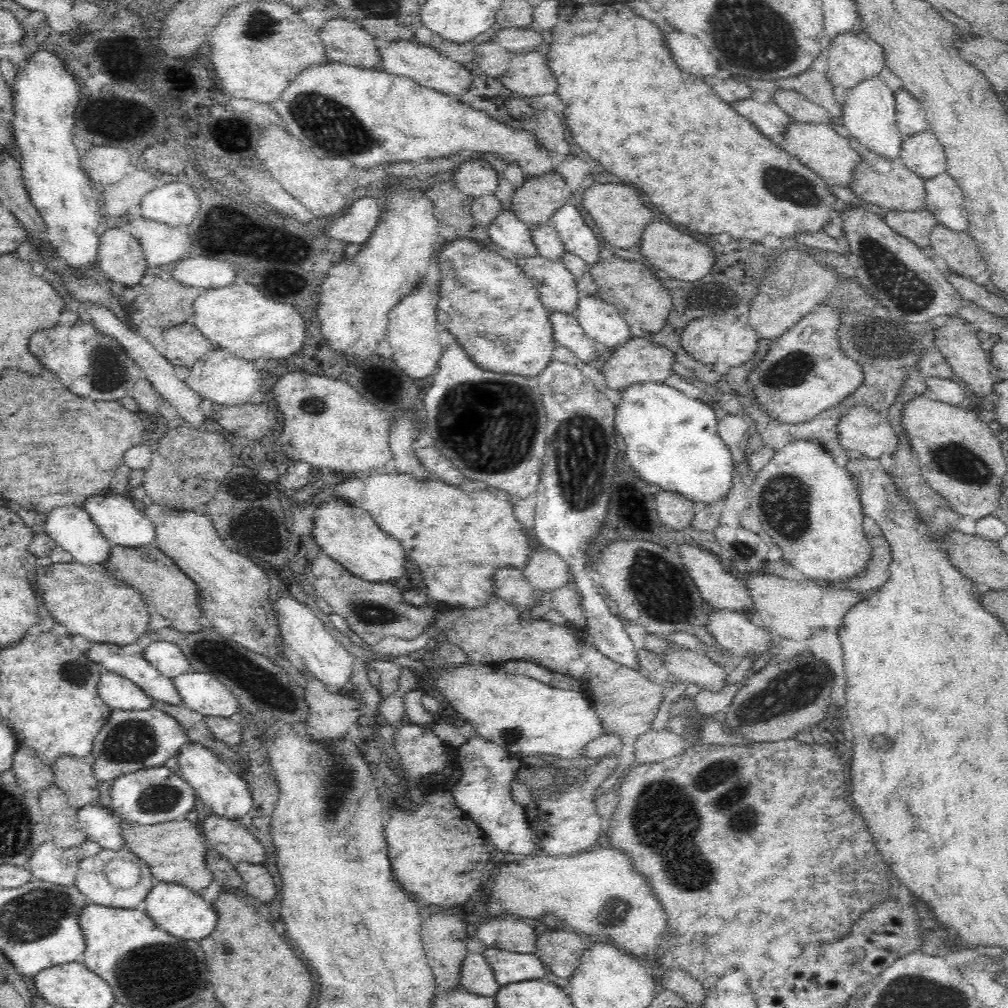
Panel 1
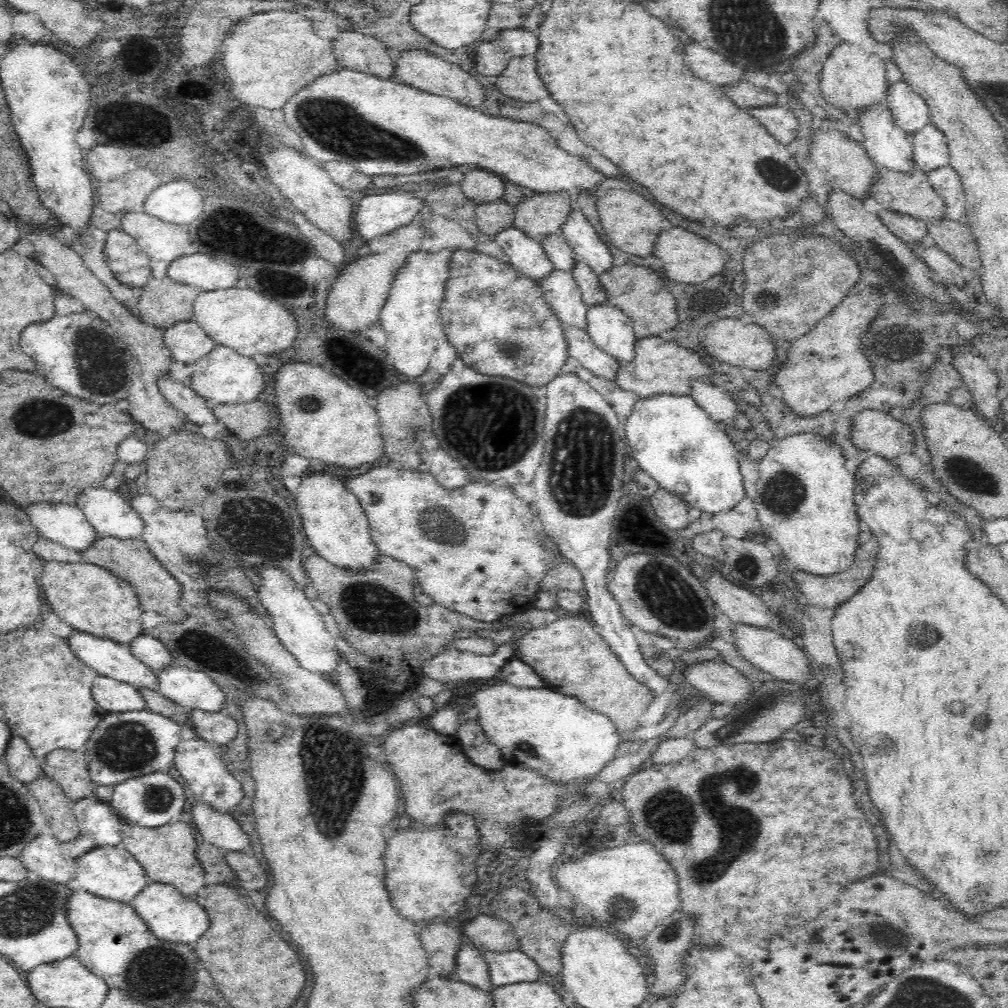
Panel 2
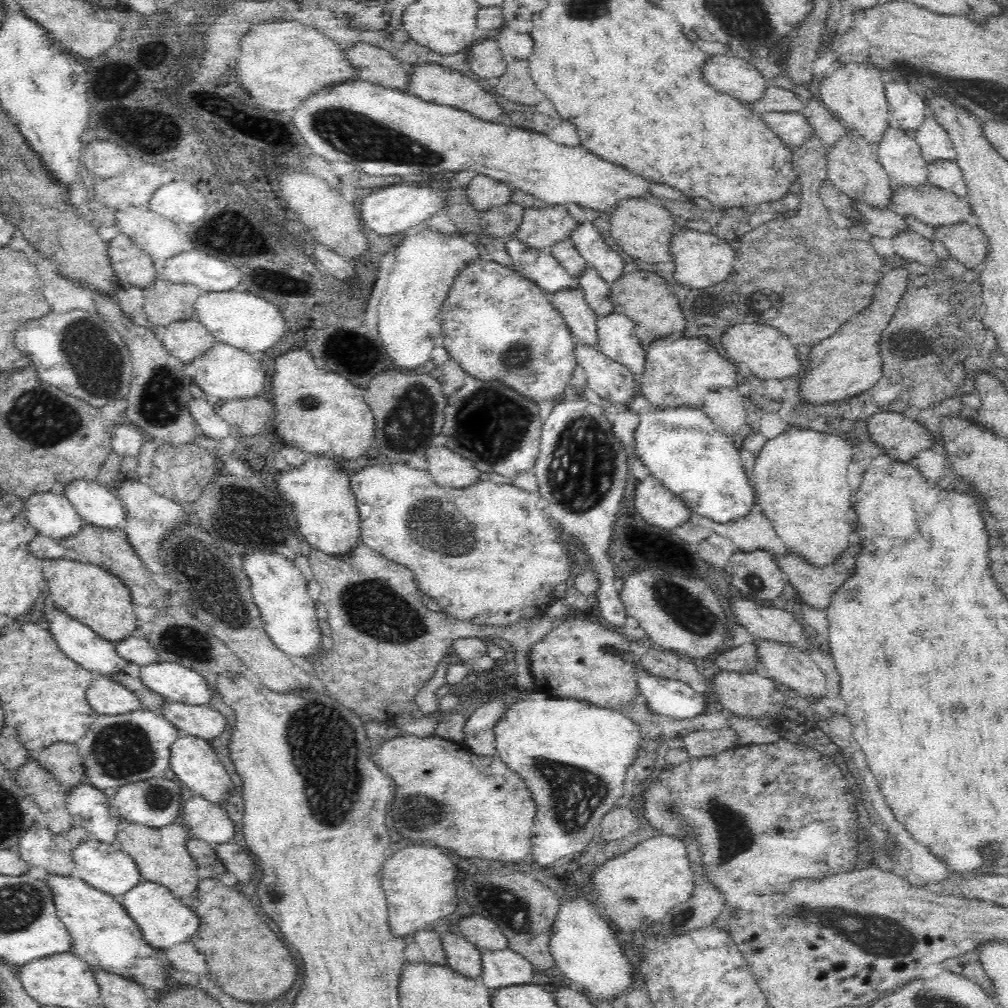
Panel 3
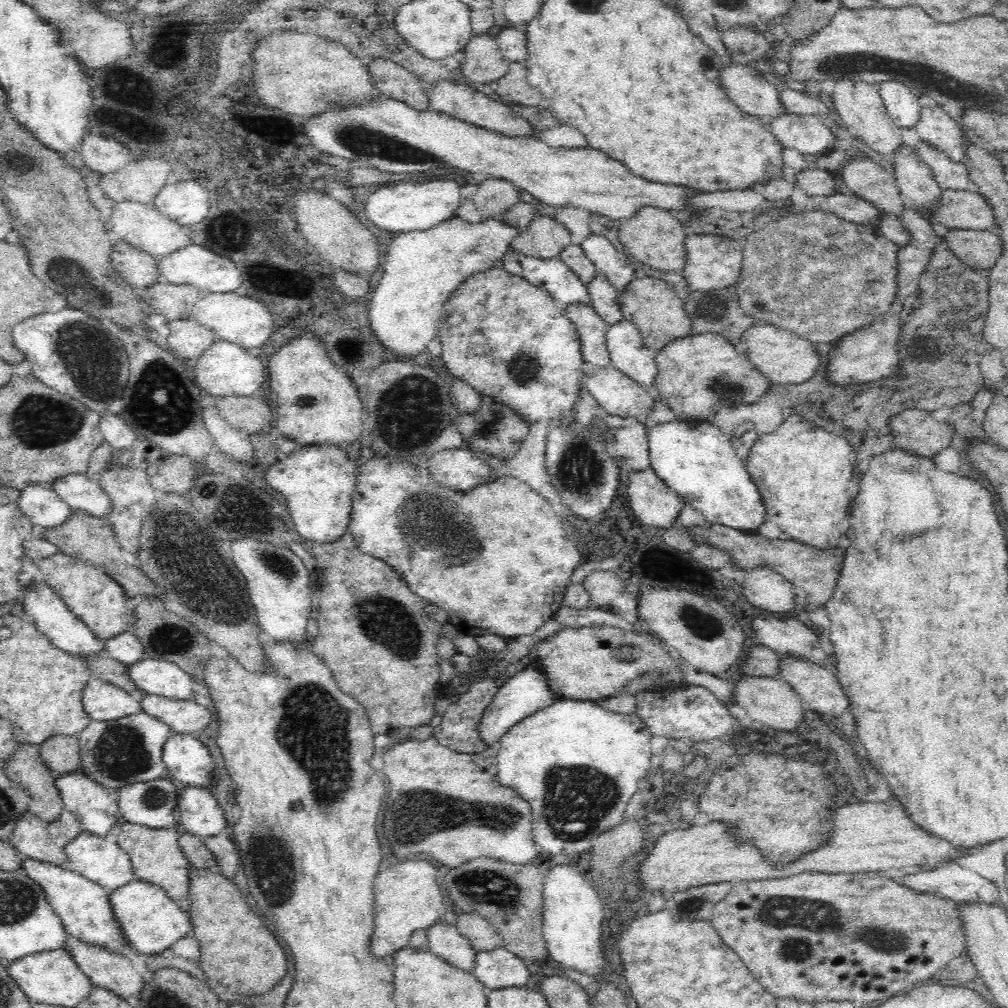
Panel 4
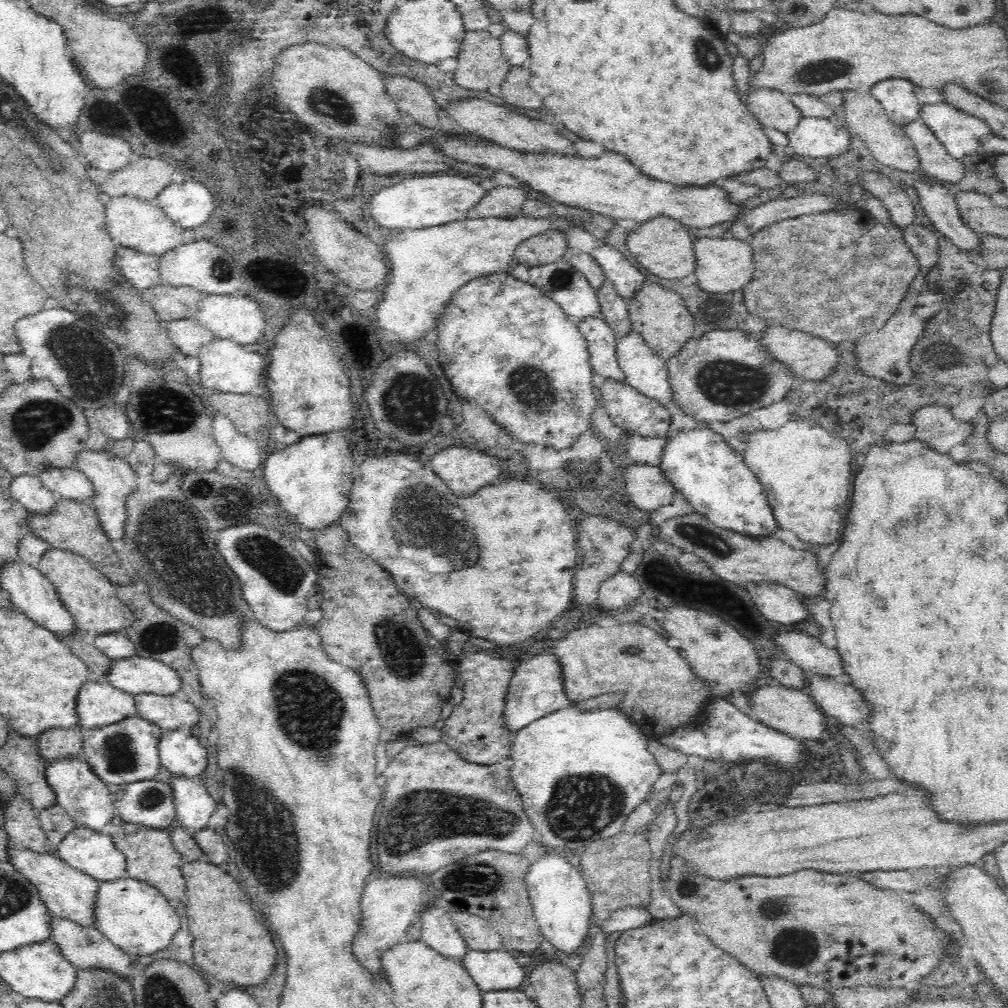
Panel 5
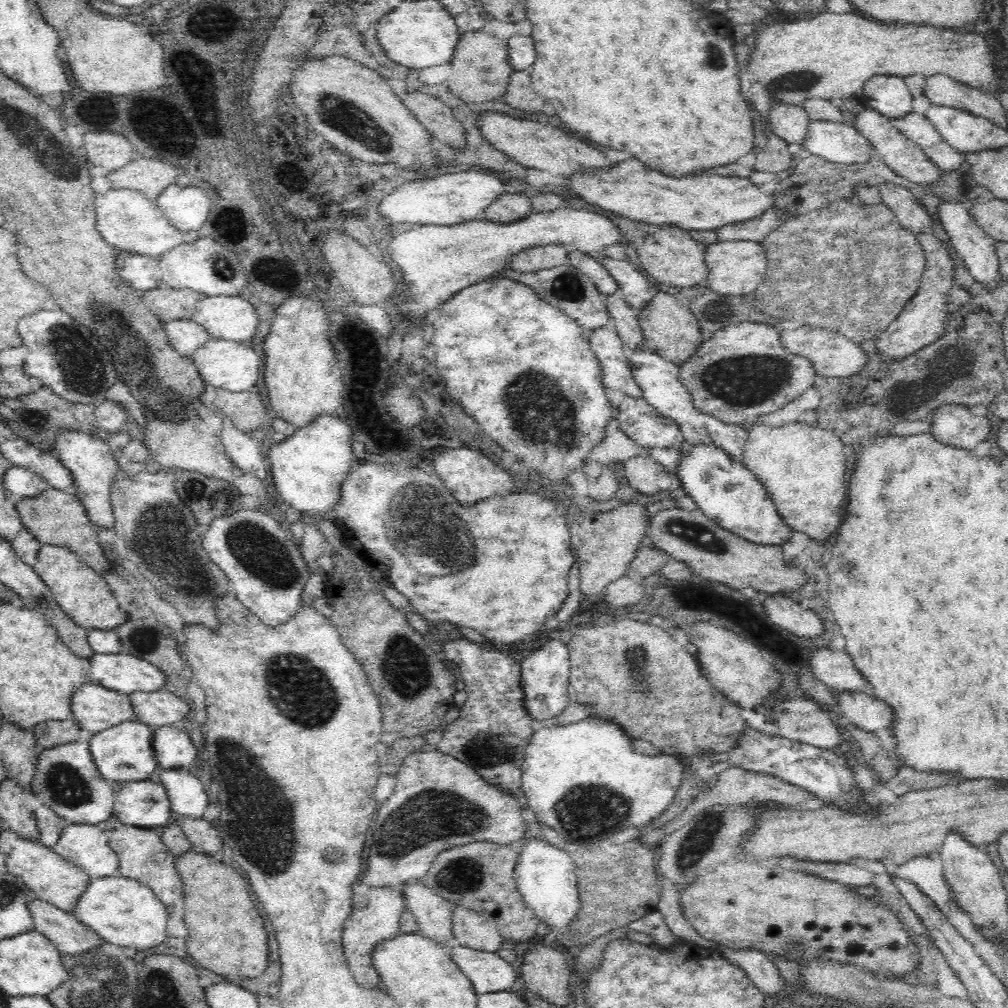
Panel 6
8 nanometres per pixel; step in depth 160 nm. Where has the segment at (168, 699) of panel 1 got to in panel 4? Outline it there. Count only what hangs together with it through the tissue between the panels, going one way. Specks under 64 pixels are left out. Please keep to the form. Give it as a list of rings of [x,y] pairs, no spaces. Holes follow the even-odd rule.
[[[45,582],[36,583],[36,586],[21,599],[21,604],[25,610],[25,617],[34,622],[40,632],[43,632],[56,648],[82,659],[105,654],[105,641],[96,640],[97,636],[92,629],[71,614],[64,601]]]

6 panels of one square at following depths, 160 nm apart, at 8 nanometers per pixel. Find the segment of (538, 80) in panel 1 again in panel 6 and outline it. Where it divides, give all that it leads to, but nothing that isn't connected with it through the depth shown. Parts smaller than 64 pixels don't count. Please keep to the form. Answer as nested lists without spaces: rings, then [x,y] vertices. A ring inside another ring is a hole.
[[[530,70],[516,71],[512,74],[502,101],[510,107],[528,113],[541,113],[546,100],[532,90]]]

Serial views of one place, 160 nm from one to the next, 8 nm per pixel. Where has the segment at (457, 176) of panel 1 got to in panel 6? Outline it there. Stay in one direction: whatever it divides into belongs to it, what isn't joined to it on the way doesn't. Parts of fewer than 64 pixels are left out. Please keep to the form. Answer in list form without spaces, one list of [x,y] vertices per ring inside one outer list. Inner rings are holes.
[[[521,192],[502,193],[480,215],[487,221],[509,222],[523,219],[533,213],[529,197]]]

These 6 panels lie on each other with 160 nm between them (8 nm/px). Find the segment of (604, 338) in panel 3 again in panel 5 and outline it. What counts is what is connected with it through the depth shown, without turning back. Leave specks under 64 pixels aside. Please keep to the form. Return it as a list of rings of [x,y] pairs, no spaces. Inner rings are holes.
[[[630,328],[625,335],[617,337],[615,353],[617,363],[624,373],[624,380],[630,384],[630,386],[636,388],[636,390],[642,394],[660,401],[662,404],[671,400],[668,371],[665,370],[666,359],[653,353],[638,331]]]

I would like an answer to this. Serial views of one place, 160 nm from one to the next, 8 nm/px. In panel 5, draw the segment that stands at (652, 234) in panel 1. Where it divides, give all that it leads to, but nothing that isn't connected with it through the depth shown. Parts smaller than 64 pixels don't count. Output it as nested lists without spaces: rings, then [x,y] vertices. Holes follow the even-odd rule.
[[[702,237],[693,239],[693,251],[696,257],[693,275],[697,280],[697,287],[709,292],[732,292],[741,289],[753,273],[751,245],[741,239]]]

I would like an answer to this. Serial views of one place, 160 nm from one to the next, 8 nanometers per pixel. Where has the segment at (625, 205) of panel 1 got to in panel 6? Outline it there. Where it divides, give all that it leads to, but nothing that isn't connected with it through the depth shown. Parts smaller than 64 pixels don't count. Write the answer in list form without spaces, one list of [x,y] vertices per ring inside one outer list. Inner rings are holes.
[[[678,225],[662,226],[661,232],[648,234],[641,247],[636,249],[638,265],[646,270],[655,283],[680,288],[696,288],[702,285],[708,269],[705,266],[703,246],[697,243],[689,231]]]

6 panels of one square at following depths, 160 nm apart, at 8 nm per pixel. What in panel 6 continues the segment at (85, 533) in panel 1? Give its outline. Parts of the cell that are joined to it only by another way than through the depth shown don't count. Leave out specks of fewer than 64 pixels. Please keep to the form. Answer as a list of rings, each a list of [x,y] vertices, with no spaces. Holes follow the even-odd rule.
[[[14,465],[4,478],[5,489],[19,499],[36,498],[46,492],[48,483],[32,470]]]

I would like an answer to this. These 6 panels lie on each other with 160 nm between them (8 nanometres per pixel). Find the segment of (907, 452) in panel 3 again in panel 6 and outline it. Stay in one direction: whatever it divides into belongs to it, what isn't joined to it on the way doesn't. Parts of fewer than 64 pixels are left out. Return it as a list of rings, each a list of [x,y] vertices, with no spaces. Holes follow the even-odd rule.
[[[940,405],[931,412],[928,419],[931,419],[928,433],[934,440],[946,446],[964,448],[968,451],[984,441],[991,431],[990,419],[972,416],[966,405]]]

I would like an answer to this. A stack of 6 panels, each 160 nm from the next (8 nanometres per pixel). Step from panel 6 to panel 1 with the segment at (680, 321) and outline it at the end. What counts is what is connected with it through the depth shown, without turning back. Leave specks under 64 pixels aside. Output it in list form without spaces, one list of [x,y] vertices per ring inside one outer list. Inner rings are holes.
[[[601,256],[593,265],[590,272],[598,285],[600,298],[613,304],[625,318],[629,326],[638,326],[647,334],[655,333],[666,324],[670,294],[668,290],[650,274],[650,270],[638,262],[632,262],[624,257]]]

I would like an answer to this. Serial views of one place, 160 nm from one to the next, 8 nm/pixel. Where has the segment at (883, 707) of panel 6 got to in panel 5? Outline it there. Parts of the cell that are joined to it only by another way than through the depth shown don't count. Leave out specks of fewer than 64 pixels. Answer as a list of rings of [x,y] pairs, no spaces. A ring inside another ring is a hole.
[[[806,672],[806,690],[810,690],[815,706],[844,725],[867,722],[869,704],[850,684],[840,684],[836,678]]]

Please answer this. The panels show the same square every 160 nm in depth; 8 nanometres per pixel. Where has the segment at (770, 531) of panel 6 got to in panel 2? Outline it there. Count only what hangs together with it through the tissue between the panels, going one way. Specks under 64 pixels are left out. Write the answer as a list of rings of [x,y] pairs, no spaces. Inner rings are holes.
[[[656,393],[655,395],[649,397],[639,397],[633,404],[632,412],[630,412],[628,418],[626,419],[624,433],[626,444],[630,445],[631,448],[630,455],[636,459],[636,462],[638,462],[640,470],[647,472],[650,476],[652,476],[652,478],[654,478],[654,480],[660,484],[660,488],[664,488],[683,498],[692,508],[699,508],[701,511],[708,511],[713,514],[733,507],[735,504],[738,504],[738,501],[741,501],[744,498],[745,490],[737,459],[738,441],[730,439],[723,431],[722,425],[712,419],[708,412],[706,412],[703,408],[700,408],[691,395]]]

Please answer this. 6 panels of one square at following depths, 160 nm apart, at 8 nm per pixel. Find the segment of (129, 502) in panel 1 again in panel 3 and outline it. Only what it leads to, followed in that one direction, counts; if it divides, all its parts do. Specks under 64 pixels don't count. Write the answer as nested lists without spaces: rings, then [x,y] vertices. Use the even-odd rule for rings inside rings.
[[[74,480],[68,483],[64,495],[88,524],[110,531],[128,526],[128,511],[111,487],[102,486],[96,481]]]

